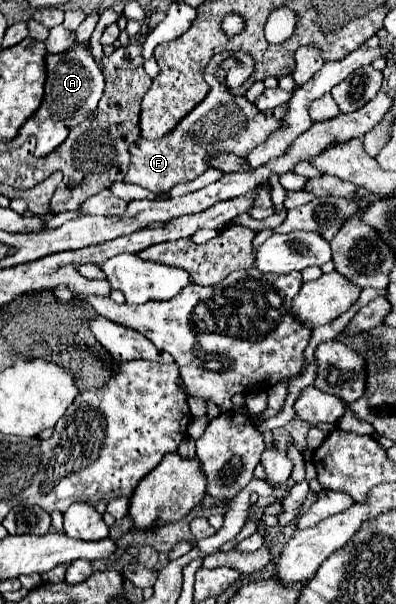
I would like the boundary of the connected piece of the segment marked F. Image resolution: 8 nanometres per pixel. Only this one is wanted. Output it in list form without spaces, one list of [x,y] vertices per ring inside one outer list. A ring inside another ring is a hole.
[[[239,51],[239,55],[217,53],[204,71],[204,80],[210,86],[207,97],[177,125],[177,129],[173,129],[165,137],[155,139],[155,141],[147,141],[145,137],[139,137],[129,147],[131,165],[125,175],[127,183],[141,185],[143,189],[149,189],[155,193],[165,193],[173,185],[191,181],[191,179],[199,177],[201,173],[205,173],[207,171],[205,159],[207,159],[209,151],[213,151],[215,145],[221,145],[221,149],[227,149],[227,143],[231,139],[231,153],[245,157],[245,155],[249,155],[249,151],[253,151],[257,145],[265,143],[267,137],[281,127],[281,119],[267,117],[245,97],[231,95],[227,91],[227,87],[219,83],[219,79],[215,77],[215,71],[219,69],[221,61],[225,61],[225,59],[239,61],[235,67],[231,67],[227,71],[227,85],[241,85],[253,73],[253,59],[249,59],[249,55],[245,55],[243,51]],[[231,77],[237,77],[237,81],[231,81]]]

